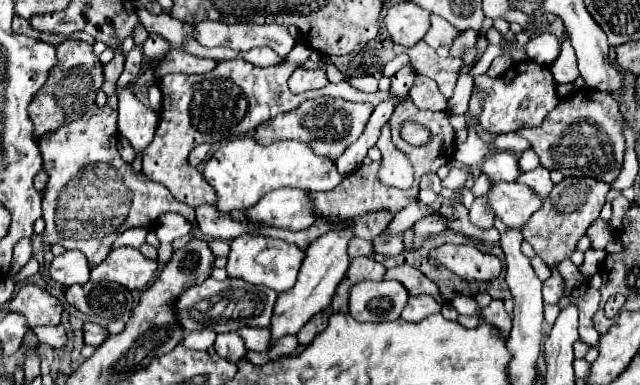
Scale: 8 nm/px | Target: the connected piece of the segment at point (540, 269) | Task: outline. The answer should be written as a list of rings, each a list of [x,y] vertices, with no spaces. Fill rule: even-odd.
[[[533,257],[531,259],[531,266],[541,281],[545,281],[552,274],[551,269],[544,263],[545,261],[541,261],[540,257]]]

